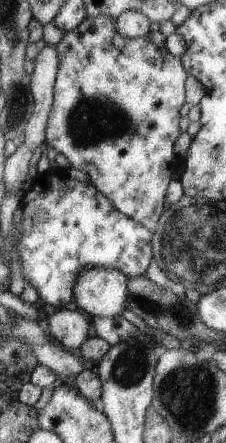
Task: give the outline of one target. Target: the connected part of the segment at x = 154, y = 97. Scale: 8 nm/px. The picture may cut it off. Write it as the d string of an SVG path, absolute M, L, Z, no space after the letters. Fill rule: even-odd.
M98 16L98 17L87 17L77 28L70 30L69 32L65 33L63 40L55 46L55 50L57 50L57 54L59 54L59 72L57 72L57 80L55 83L55 102L53 105L53 110L51 111L48 127L46 130L46 142L49 146L55 148L59 153L64 155L70 162L71 166L76 169L82 170L89 176L89 180L91 180L91 184L95 185L112 203L114 206L119 210L122 211L123 214L126 214L129 218L135 219L142 223L144 227L148 231L153 232L155 230L157 224L157 218L161 216L163 212L163 196L165 196L165 188L167 188L167 184L169 184L169 180L171 180L171 174L177 170L177 162L181 162L181 158L177 158L175 154L173 154L173 140L179 136L179 126L177 126L177 122L179 122L179 108L181 108L181 104L186 102L186 98L183 98L183 80L185 80L185 67L182 65L182 59L180 57L171 56L165 47L158 47L155 46L148 38L145 37L133 37L127 38L122 37L115 28L115 22L111 20L109 17Z

